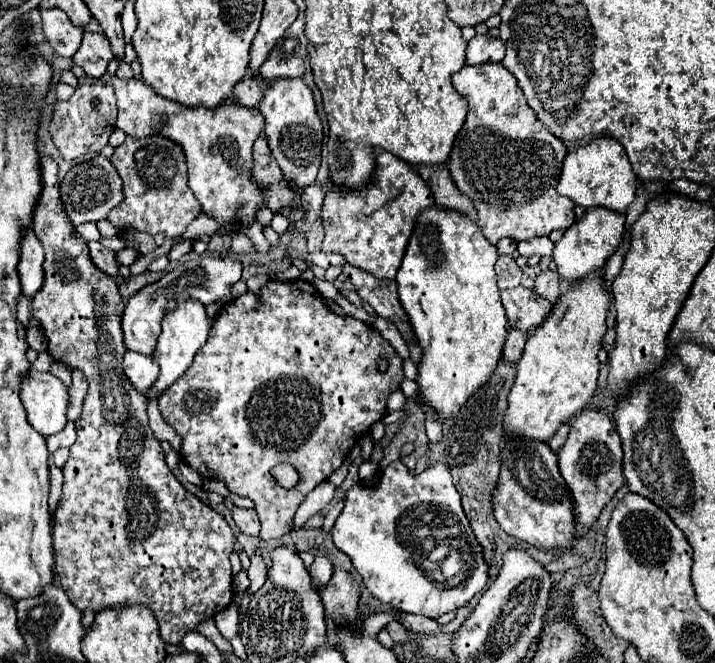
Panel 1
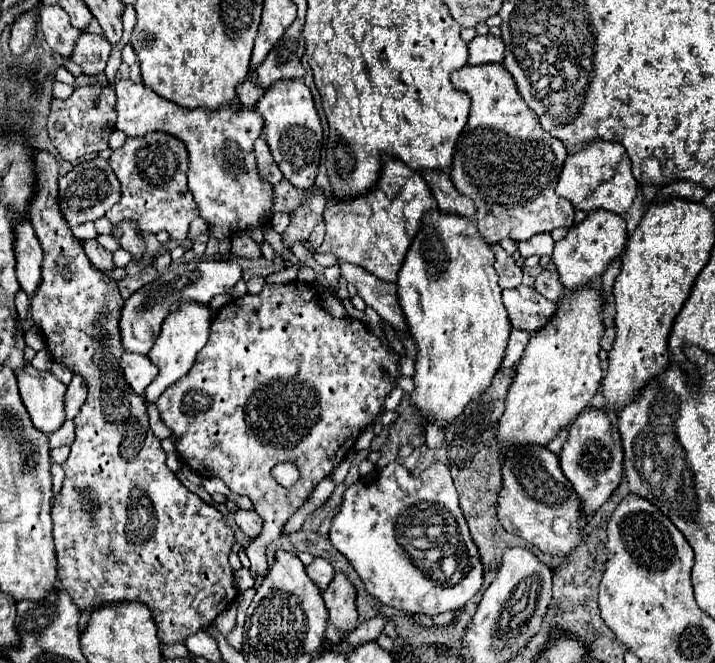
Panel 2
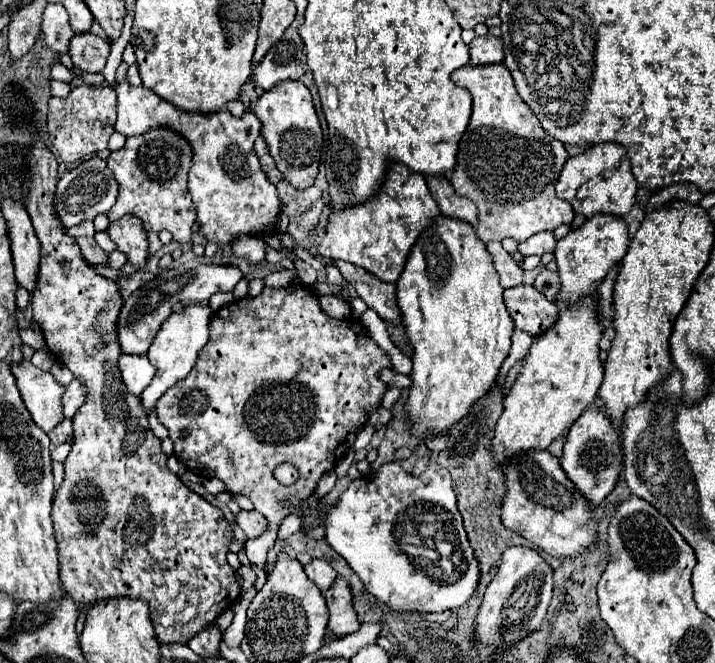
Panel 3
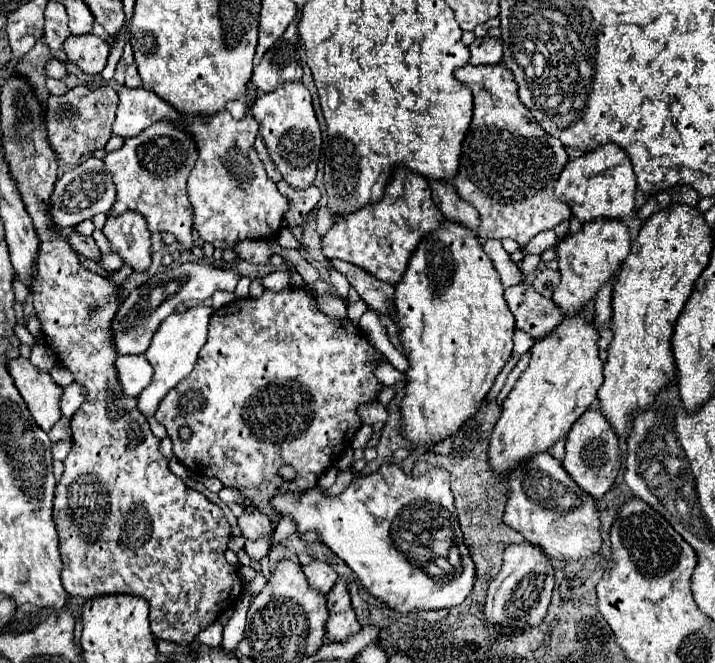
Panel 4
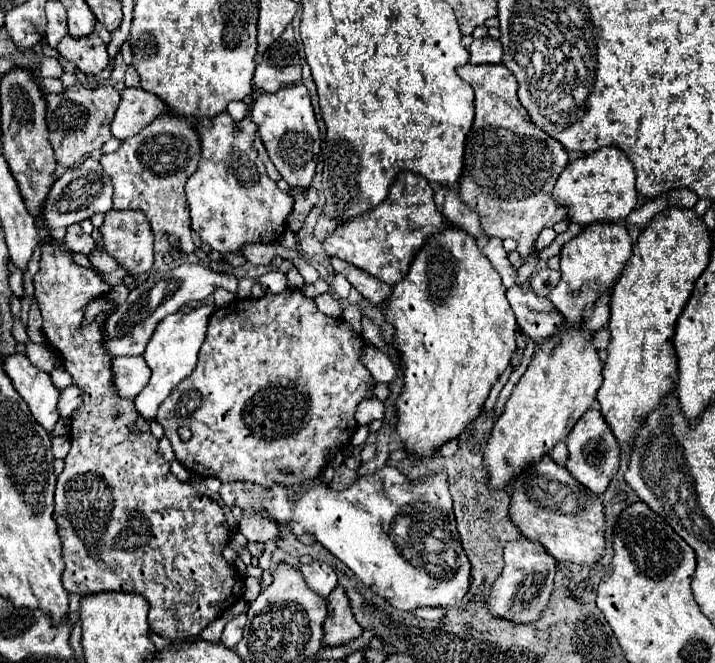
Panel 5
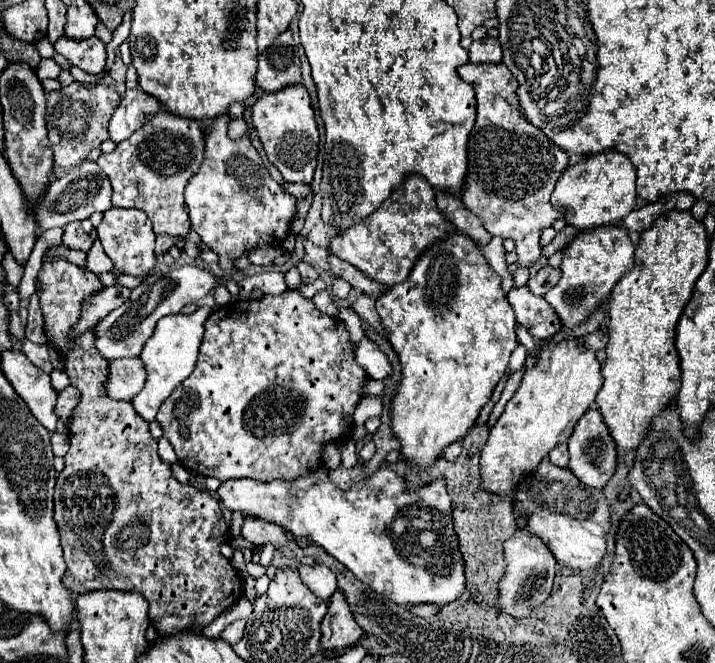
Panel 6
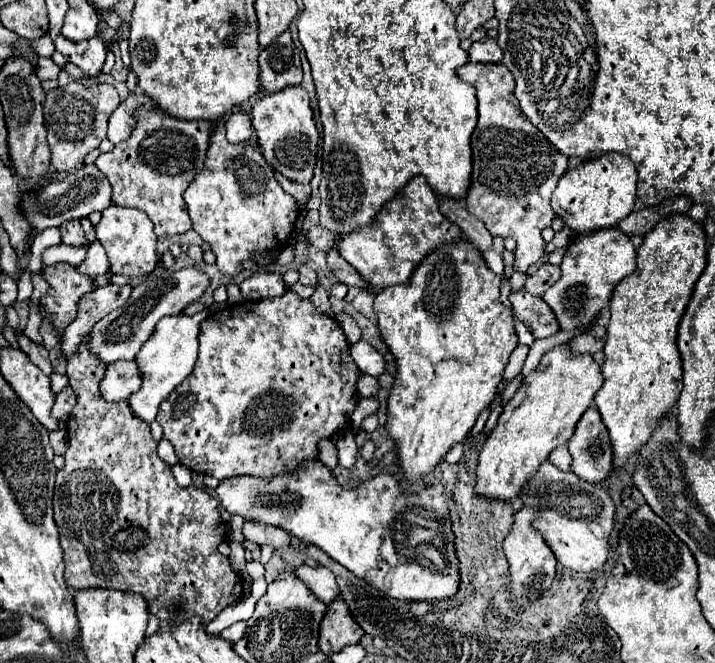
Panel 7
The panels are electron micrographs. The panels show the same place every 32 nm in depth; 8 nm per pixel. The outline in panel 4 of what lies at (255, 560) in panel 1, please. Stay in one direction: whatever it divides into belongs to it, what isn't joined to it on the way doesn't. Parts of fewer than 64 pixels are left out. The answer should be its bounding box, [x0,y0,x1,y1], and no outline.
[156,288,382,560]

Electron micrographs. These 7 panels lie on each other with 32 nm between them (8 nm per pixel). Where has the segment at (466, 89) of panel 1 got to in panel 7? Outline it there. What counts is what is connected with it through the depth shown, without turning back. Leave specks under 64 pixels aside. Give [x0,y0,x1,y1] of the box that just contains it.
[456,62,568,274]

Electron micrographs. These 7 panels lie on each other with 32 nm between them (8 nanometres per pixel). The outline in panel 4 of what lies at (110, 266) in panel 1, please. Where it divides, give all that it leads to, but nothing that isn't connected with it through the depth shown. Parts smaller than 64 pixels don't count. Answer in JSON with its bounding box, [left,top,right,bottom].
[68,232,100,260]

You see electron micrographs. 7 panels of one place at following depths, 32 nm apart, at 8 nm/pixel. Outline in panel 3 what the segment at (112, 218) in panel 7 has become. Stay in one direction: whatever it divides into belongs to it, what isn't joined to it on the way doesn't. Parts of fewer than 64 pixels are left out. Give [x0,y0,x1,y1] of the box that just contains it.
[106,214,148,270]

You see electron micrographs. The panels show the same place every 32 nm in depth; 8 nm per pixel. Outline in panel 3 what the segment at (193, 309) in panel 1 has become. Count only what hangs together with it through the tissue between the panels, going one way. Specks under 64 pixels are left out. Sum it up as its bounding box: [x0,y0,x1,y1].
[140,304,212,412]

